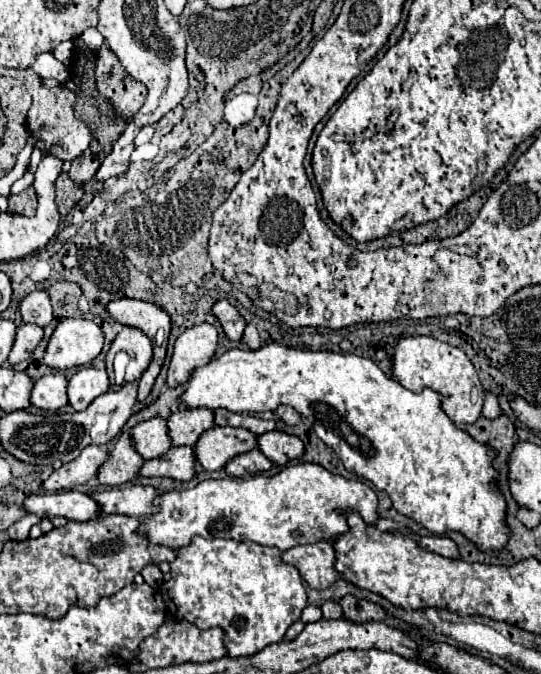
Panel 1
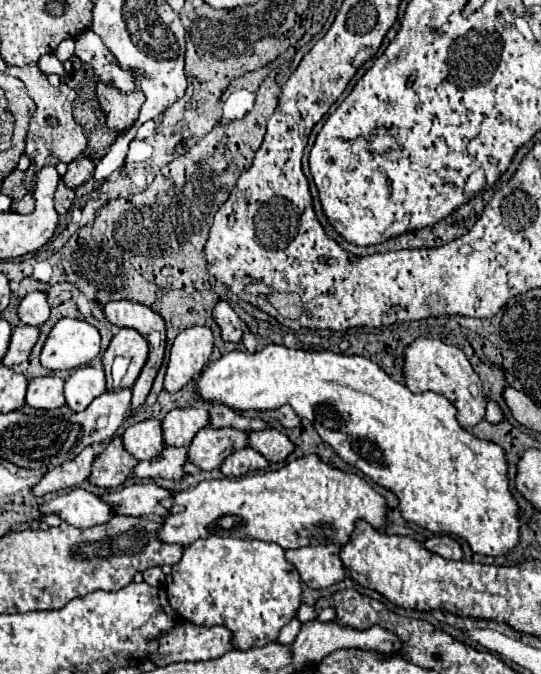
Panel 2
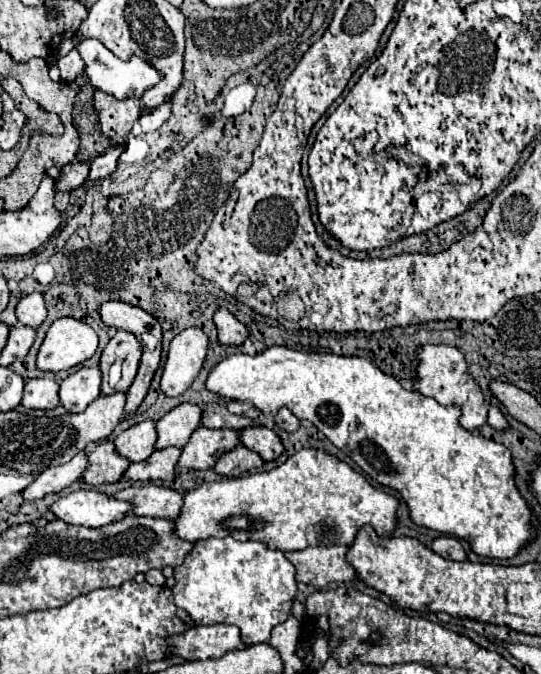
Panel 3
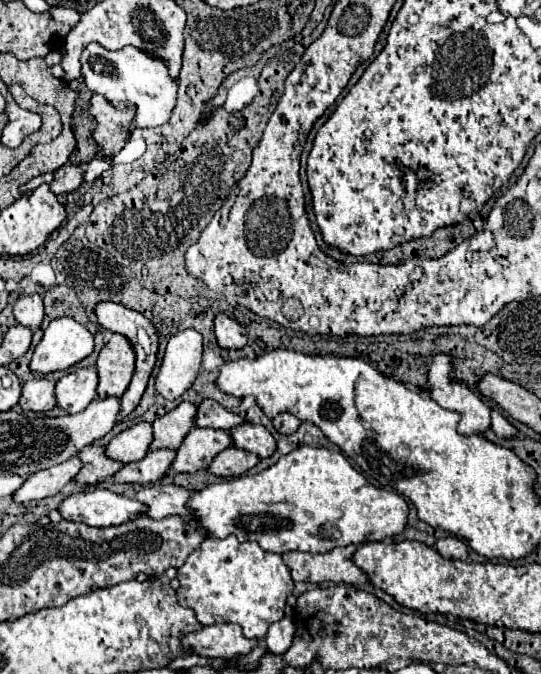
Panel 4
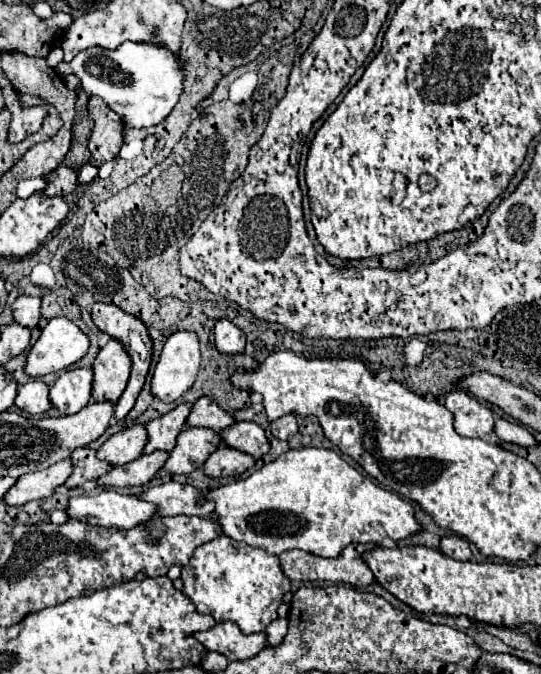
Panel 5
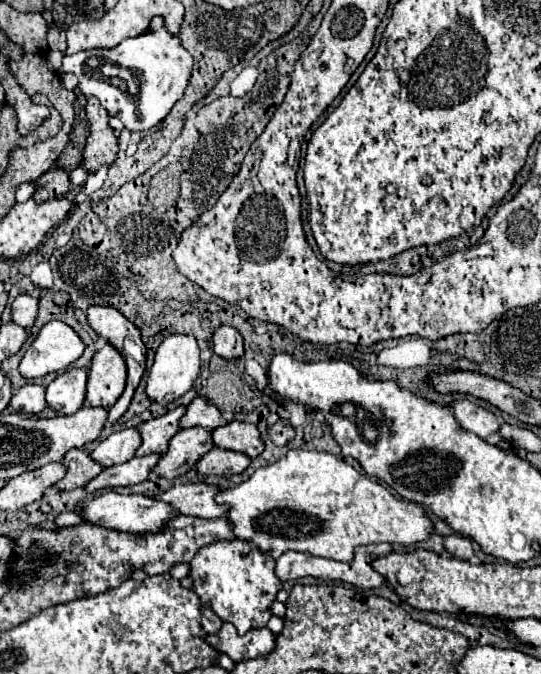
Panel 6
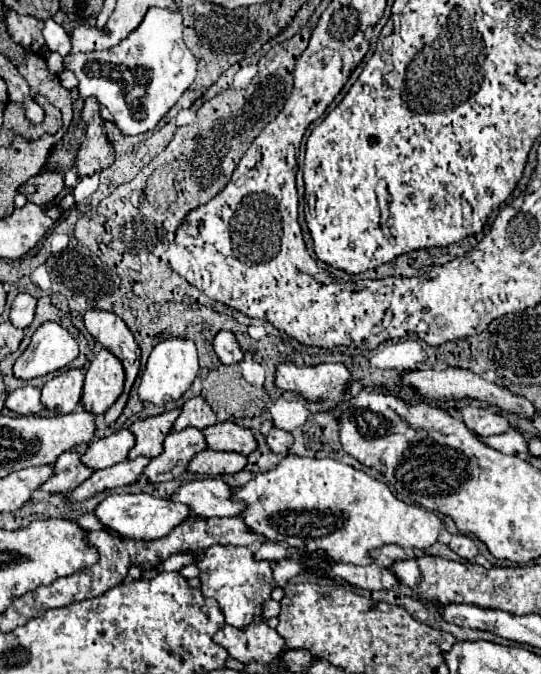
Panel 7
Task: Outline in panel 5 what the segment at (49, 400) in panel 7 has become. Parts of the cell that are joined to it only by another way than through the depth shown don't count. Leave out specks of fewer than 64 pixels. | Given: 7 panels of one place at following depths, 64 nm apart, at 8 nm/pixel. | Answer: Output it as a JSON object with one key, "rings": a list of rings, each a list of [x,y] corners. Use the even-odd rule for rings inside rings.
{"rings":[[[74,368],[64,372],[50,386],[50,402],[62,414],[76,414],[90,402],[92,368]]]}

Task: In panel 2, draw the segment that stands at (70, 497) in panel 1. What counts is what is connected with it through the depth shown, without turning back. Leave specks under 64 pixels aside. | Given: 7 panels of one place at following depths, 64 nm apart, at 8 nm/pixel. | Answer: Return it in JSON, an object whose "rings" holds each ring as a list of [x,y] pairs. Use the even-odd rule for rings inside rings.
{"rings":[[[82,488],[70,490],[66,494],[52,498],[50,502],[40,504],[40,512],[56,514],[60,520],[78,528],[92,528],[96,524],[106,524],[116,514],[108,502]]]}

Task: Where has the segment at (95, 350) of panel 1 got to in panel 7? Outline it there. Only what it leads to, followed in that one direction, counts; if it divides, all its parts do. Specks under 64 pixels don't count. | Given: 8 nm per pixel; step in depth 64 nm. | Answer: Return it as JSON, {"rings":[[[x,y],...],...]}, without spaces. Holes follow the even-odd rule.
{"rings":[[[48,322],[34,332],[28,348],[14,362],[14,376],[20,380],[46,376],[68,366],[76,356],[78,344],[68,330],[56,322]]]}

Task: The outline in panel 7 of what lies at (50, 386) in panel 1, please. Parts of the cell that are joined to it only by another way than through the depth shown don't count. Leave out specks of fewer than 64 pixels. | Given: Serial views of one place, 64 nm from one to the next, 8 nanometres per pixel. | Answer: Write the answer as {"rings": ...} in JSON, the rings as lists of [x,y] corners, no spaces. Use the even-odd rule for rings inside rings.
{"rings":[[[22,386],[14,392],[8,394],[6,404],[4,404],[10,412],[14,414],[22,414],[22,416],[30,416],[30,414],[38,414],[42,410],[42,402],[40,402],[40,390],[34,386]]]}

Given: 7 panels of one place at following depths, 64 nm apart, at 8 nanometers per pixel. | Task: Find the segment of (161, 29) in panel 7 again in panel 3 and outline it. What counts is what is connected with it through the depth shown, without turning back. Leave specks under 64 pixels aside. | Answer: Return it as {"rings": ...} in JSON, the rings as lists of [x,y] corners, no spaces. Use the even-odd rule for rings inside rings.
{"rings":[[[86,38],[78,44],[78,52],[86,64],[86,76],[90,80],[90,84],[96,90],[102,90],[110,96],[114,96],[116,100],[126,100],[126,98],[142,98],[144,92],[152,86],[156,86],[162,76],[156,68],[152,68],[152,64],[148,64],[146,60],[140,60],[138,56],[132,56],[132,62],[122,62],[118,56],[114,56],[102,42]],[[168,98],[168,100],[164,100],[164,104],[156,106],[154,110],[144,112],[144,114],[138,118],[138,124],[142,126],[144,132],[152,132],[152,130],[160,128],[160,126],[170,118],[170,112],[172,112],[172,102],[170,102],[170,98]]]}

